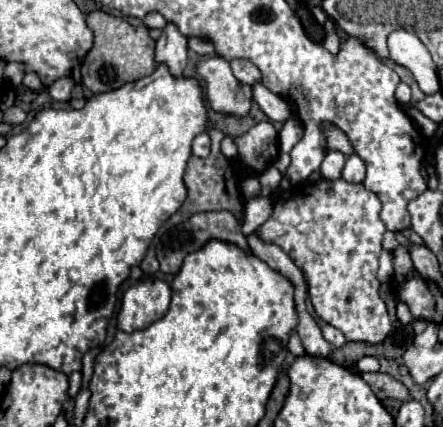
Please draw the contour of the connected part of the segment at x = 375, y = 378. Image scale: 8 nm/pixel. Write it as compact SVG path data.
M382 372L362 374L362 378L370 384L372 392L380 400L384 400L384 398L396 398L396 400L402 400L402 402L408 400L408 388L402 382L398 382L396 378L388 376L388 374L382 374Z

